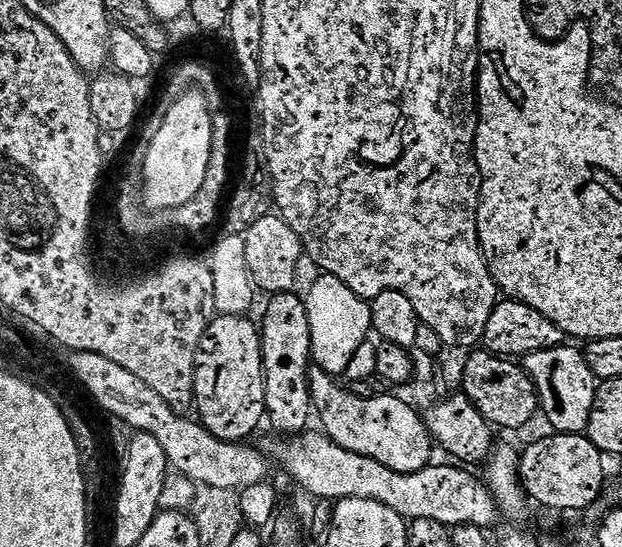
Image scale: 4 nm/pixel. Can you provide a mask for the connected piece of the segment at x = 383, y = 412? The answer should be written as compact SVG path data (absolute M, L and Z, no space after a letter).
M344 388L337 393L328 410L320 412L327 419L324 434L358 455L379 461L399 474L415 474L425 470L432 462L431 443L433 435L425 419L418 415L409 404L395 395L375 395L372 399L355 399Z

